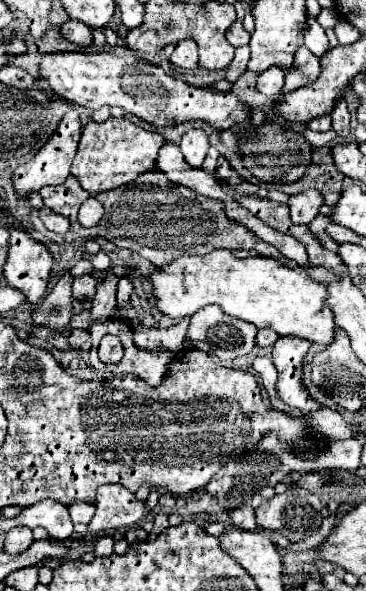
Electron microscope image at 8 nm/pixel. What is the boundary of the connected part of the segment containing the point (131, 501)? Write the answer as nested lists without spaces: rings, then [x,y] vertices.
[[[102,485],[96,493],[96,515],[88,523],[88,531],[112,531],[132,527],[148,513],[148,503],[136,499],[122,485]]]

